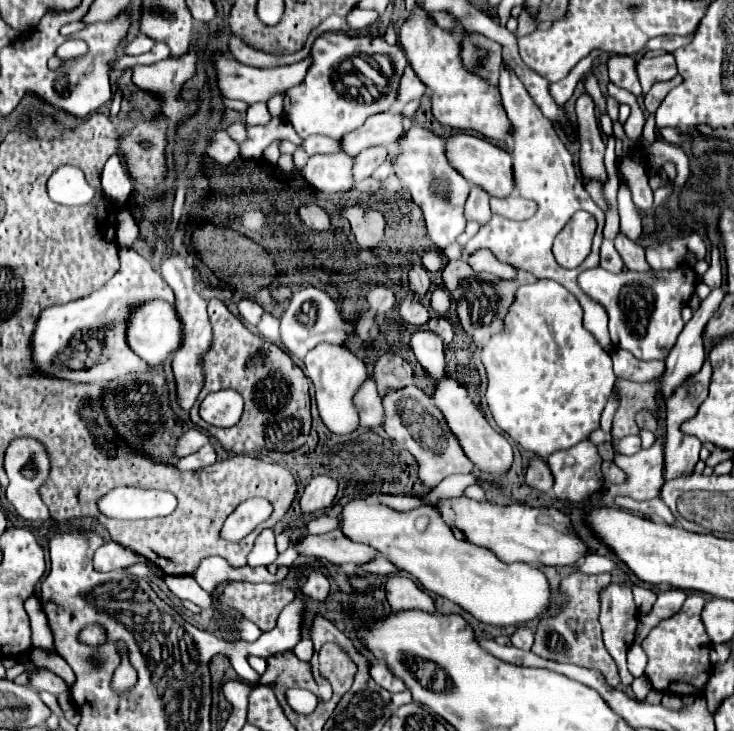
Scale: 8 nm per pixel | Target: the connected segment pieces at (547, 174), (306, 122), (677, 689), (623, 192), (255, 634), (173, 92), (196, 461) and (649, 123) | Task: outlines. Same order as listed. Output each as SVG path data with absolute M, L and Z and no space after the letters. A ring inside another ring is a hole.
M502 65L502 71L500 71L500 93L502 93L502 103L504 103L504 109L508 113L508 119L514 123L514 133L512 133L512 143L510 143L510 147L512 147L512 169L514 169L514 193L526 195L528 199L536 201L538 211L528 221L510 221L510 219L504 219L500 215L494 215L490 219L490 223L480 227L480 231L462 247L462 255L470 257L472 253L476 253L480 249L488 249L488 251L492 251L492 255L498 261L512 265L514 269L528 271L528 273L536 275L538 279L546 277L546 279L554 279L554 281L562 283L580 301L580 305L584 309L584 327L598 339L602 349L610 351L612 341L608 331L608 315L598 301L592 301L578 287L578 281L576 281L578 273L582 273L584 269L592 269L592 267L600 265L604 211L600 211L600 207L592 201L592 197L584 189L584 185L582 185L582 181L576 175L576 169L572 165L572 155L566 149L564 141L560 139L556 127L538 111L536 103L532 101L528 91L524 91L524 85L520 83L516 73L508 65ZM580 209L592 213L598 221L592 253L586 257L586 261L580 267L564 269L554 261L552 241L554 241L554 235L562 231L562 225L568 223L570 215L574 215L574 211L580 211Z
M324 33L316 39L310 57L312 57L312 65L306 71L306 77L302 83L298 83L296 87L290 87L284 93L284 117L288 119L288 123L292 123L294 131L300 137L308 137L308 135L328 135L332 139L340 139L346 133L354 131L356 127L360 127L364 123L366 117L374 115L374 113L382 113L388 111L394 103L394 95L396 95L396 79L400 77L400 73L406 67L406 55L402 51L400 45L388 45L384 41L384 37L378 37L374 33L362 33L366 37L354 37L348 33ZM352 55L386 55L392 63L394 63L394 75L388 81L388 89L386 93L372 103L358 103L358 101L348 101L344 99L340 93L336 93L336 89L332 87L332 73L334 69Z
M690 595L676 615L662 619L642 641L648 655L646 677L654 689L674 695L702 695L712 667L708 659L710 639L700 621L700 607L704 607L704 597Z
M620 187L618 191L618 211L620 211L620 231L632 239L638 241L642 235L642 221L638 217L638 211L630 199L630 191L626 187Z
M236 619L234 625L236 625L236 629L244 641L256 641L262 635L262 631L256 625L252 625L248 619L240 619L240 621Z
M194 43L186 55L180 59L164 59L154 65L136 65L132 81L146 91L158 93L162 97L162 111L172 119L174 125L184 121L190 113L196 111L196 103L184 103L178 99L178 91L186 79L196 73L200 43Z
M204 445L200 451L178 459L174 465L178 471L196 471L196 469L204 469L208 465L212 465L216 461L216 451L212 445Z
M650 115L646 119L642 136L649 144L652 144L657 140L656 128L655 128L655 115Z

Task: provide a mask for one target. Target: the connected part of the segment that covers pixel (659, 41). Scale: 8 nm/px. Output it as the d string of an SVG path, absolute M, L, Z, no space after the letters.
M692 33L692 35L686 35L686 37L654 37L654 39L646 45L646 49L662 49L662 51L674 53L676 49L684 47L686 43L690 43L692 37L694 37L694 33Z

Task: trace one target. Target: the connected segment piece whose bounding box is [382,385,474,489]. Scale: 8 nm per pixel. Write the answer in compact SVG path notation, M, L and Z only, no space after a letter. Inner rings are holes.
M408 385L402 389L388 389L386 395L382 397L382 407L384 407L382 427L386 435L416 457L420 465L420 479L428 489L436 487L448 475L470 473L474 469L472 463L466 459L466 455L460 451L456 439L452 439L448 427L444 427L444 417L422 389L418 389L416 385ZM396 413L402 413L402 421L396 421Z

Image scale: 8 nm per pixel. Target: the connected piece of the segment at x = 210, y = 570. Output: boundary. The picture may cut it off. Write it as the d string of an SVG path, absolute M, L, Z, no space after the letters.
M210 556L202 559L202 563L190 577L208 593L226 581L248 581L248 583L275 583L281 582L290 573L290 567L280 567L276 575L268 573L267 566L232 568L225 559L219 556Z

